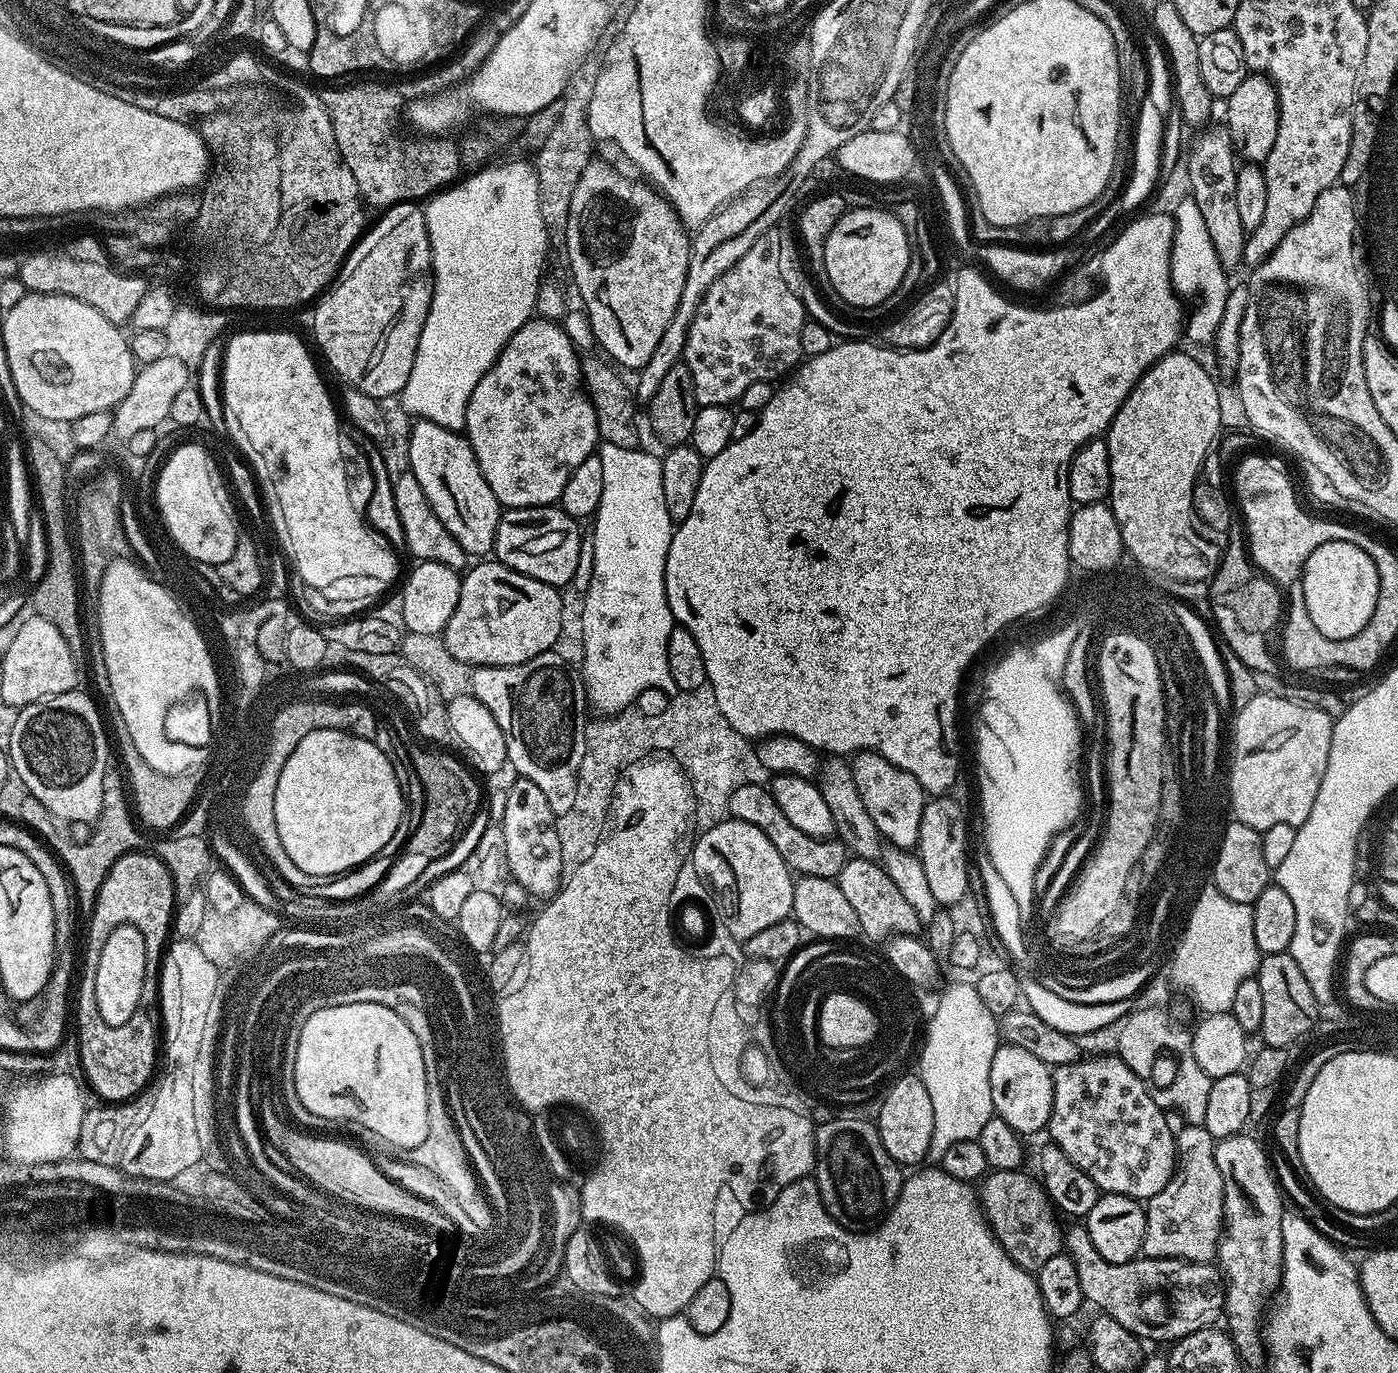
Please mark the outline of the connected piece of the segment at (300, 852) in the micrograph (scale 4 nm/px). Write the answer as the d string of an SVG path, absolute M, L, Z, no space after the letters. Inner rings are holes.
M336 730L324 731L323 734L308 736L304 744L294 746L294 754L286 758L282 766L282 774L278 774L278 786L274 793L277 797L277 821L280 826L279 837L284 836L282 846L286 846L286 854L290 854L291 861L296 864L309 867L310 870L335 870L345 868L350 862L360 860L364 864L364 856L372 852L372 844L380 844L380 836L389 836L388 824L394 824L394 812L396 812L396 783L399 782L397 765L388 761L388 756L382 750L383 747L377 744L363 744L360 740L348 740L348 736L336 736Z

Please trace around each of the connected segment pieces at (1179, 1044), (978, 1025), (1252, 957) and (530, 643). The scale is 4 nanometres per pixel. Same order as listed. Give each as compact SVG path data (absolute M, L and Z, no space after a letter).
M1140 1008L1127 1016L1128 1013L1123 1017L1119 1025L1120 1033L1116 1036L1115 1051L1122 1058L1122 1062L1126 1062L1126 1066L1130 1066L1130 1070L1134 1070L1138 1078L1142 1078L1150 1098L1154 1098L1154 1102L1158 1102L1160 1108L1177 1112L1187 1125L1203 1125L1206 1118L1206 1102L1210 1098L1210 1086L1213 1081L1204 1073L1202 1066L1194 1062L1191 1031L1187 1027L1184 1029L1182 1025L1175 1024L1160 1008Z
M975 983L952 984L934 1006L944 1006L944 1060L940 1072L918 1072L934 1106L934 1134L928 1156L939 1158L954 1142L979 1140L982 1126L993 1116L990 1098L990 1062L998 1047L998 1018L978 998Z
M1214 884L1205 885L1189 907L1182 942L1173 951L1170 976L1173 984L1196 1002L1203 1013L1231 1011L1235 991L1259 968L1262 953L1254 939L1252 907L1226 898Z
M495 559L473 563L463 573L458 606L454 606L454 614L450 614L450 622L442 633L446 650L469 666L514 666L530 662L530 658L538 658L538 654L543 652L553 651L560 640L560 631L564 628L564 600L560 592L557 585L518 574Z

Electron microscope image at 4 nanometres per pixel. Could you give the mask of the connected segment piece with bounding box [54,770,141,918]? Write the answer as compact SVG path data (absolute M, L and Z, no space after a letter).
M109 770L104 776L104 805L100 811L100 819L95 821L91 829L92 837L79 844L76 840L67 840L66 837L60 836L56 844L54 843L54 855L66 869L66 875L74 889L74 900L78 905L79 915L84 918L91 917L98 898L98 890L102 882L106 882L106 874L110 874L114 862L118 862L118 858L122 858L127 852L135 852L141 847L141 829L130 811L125 781L121 773L117 772Z

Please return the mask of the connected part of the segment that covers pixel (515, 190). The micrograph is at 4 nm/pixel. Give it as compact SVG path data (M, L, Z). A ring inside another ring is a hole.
M524 160L485 166L465 175L459 182L437 192L427 201L424 217L432 247L432 305L426 314L414 370L398 401L409 417L429 420L451 432L464 432L466 406L482 374L494 366L498 354L518 334L520 327L533 319L538 290L548 260L548 227L542 218L540 177Z

